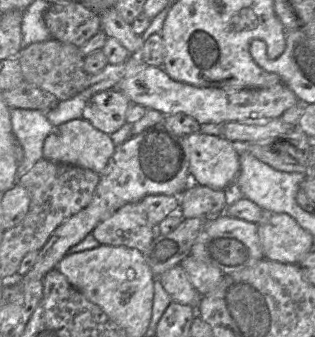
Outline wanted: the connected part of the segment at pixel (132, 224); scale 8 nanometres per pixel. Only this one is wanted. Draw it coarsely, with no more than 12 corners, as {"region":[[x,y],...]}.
{"region":[[140,202],[92,230],[102,245],[145,252],[157,234]]}

